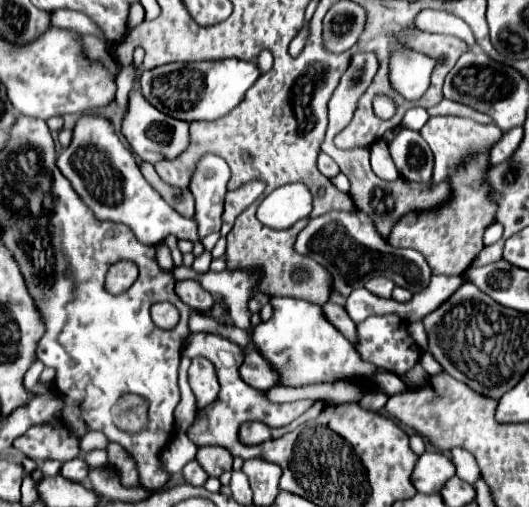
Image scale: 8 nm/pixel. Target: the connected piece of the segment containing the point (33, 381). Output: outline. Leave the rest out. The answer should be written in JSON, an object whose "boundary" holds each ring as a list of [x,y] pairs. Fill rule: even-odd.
{"boundary":[[[37,359],[37,361],[33,361],[33,365],[29,367],[29,371],[25,373],[23,385],[25,385],[25,389],[27,389],[29,393],[45,393],[45,391],[51,389],[51,383],[47,383],[47,385],[39,383],[39,373],[41,373],[41,371],[43,371],[43,363]]]}

